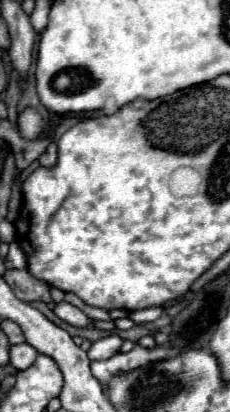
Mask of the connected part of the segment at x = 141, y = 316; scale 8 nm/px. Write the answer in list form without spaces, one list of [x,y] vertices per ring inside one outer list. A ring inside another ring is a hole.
[[[162,306],[149,307],[146,309],[130,312],[129,317],[134,321],[134,323],[141,324],[157,320],[163,312],[164,307]]]

